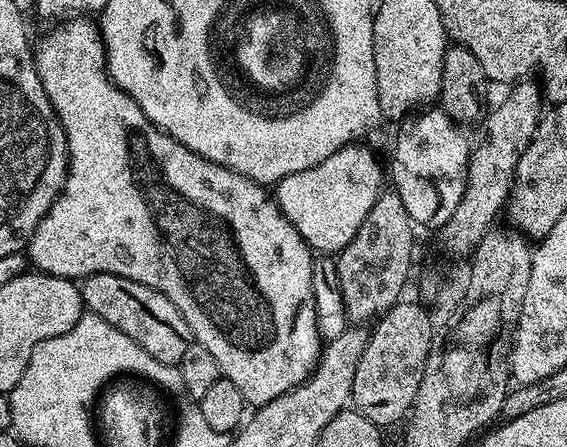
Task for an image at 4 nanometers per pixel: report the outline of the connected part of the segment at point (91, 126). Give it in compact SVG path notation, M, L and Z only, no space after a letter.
M88 16L70 17L64 23L54 24L52 28L54 29L38 45L36 42L33 64L36 65L37 74L43 83L43 91L47 91L65 136L69 138L69 173L65 176L61 196L55 199L47 215L43 215L27 246L27 254L29 253L30 259L33 260L32 268L50 273L53 277L70 279L84 279L96 273L110 273L159 291L164 297L171 299L171 303L175 303L179 315L187 319L187 327L193 333L193 341L211 351L211 359L219 363L221 376L235 383L235 387L239 387L243 399L250 406L260 407L271 403L271 399L279 399L279 395L291 391L296 385L301 385L313 374L313 368L317 366L317 359L323 348L321 334L317 332L317 312L311 287L315 254L309 248L309 244L281 214L280 207L266 186L247 179L219 163L203 159L198 153L193 153L187 147L183 147L183 143L164 133L158 125L153 125L151 119L147 119L139 103L135 103L131 95L127 95L109 78L105 67L105 41L101 37L96 20Z

